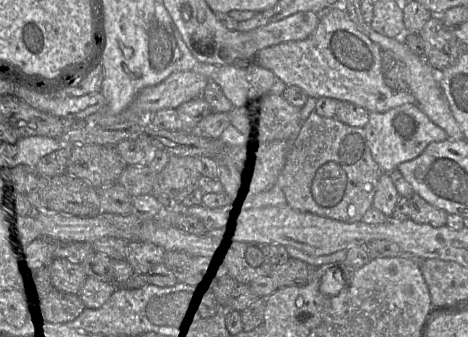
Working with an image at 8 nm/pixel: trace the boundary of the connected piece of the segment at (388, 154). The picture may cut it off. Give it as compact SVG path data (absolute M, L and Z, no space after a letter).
M404 104L387 112L371 112L364 127L373 159L384 173L397 170L399 164L417 158L432 142L448 139L446 132L434 124L417 104Z

